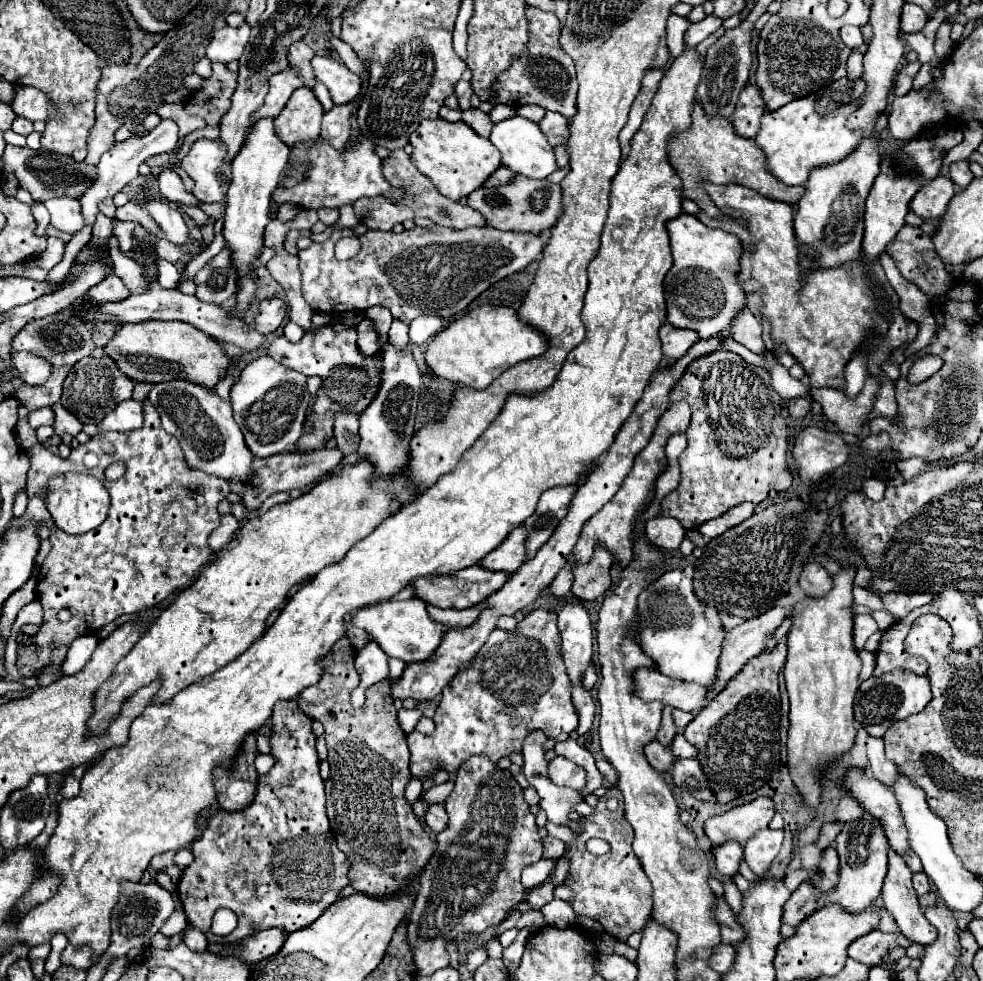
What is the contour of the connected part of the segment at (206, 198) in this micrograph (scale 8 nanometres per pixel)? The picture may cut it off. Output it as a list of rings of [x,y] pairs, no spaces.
[[[198,139],[192,143],[188,155],[182,159],[180,167],[192,177],[194,189],[192,193],[202,203],[218,203],[226,201],[228,181],[222,179],[220,167],[228,165],[226,145],[222,139]]]

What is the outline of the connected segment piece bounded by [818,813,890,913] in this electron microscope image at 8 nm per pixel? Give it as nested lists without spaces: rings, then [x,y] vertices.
[[[866,813],[856,821],[844,823],[840,835],[836,837],[836,849],[840,855],[840,881],[838,881],[836,889],[822,895],[818,907],[838,903],[846,911],[860,913],[866,907],[870,907],[874,903],[874,899],[880,895],[882,883],[886,877],[890,843],[886,841],[886,833],[882,831],[882,823],[878,823],[878,819],[874,819],[872,815],[866,815]]]

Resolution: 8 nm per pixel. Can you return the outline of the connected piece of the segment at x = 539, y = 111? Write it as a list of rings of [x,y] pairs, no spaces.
[[[524,105],[524,107],[520,107],[518,111],[516,111],[520,117],[526,117],[526,119],[530,119],[530,121],[540,121],[542,117],[544,117],[544,109],[542,107],[536,107],[536,105]]]

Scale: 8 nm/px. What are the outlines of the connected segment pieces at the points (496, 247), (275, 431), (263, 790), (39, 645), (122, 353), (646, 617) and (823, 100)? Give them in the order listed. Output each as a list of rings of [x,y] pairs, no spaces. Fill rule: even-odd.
[[[414,227],[412,231],[402,231],[400,235],[394,231],[366,231],[360,235],[362,249],[356,257],[348,261],[338,261],[334,257],[334,245],[340,237],[354,237],[352,229],[334,231],[326,243],[312,243],[308,249],[300,251],[300,271],[302,271],[302,295],[310,303],[314,311],[324,313],[344,313],[344,311],[366,311],[374,305],[384,305],[392,311],[392,315],[406,325],[420,315],[436,315],[436,317],[454,317],[462,313],[482,291],[486,291],[492,283],[504,279],[506,275],[518,273],[526,269],[546,247],[546,241],[534,233],[506,233],[492,227],[474,227],[474,229],[422,229]]]
[[[268,355],[258,357],[242,369],[238,381],[232,385],[230,401],[234,419],[254,457],[270,457],[284,453],[286,449],[296,449],[296,443],[304,433],[306,409],[310,403],[306,375],[280,365]]]
[[[290,701],[276,703],[272,723],[274,735],[270,741],[276,765],[258,779],[254,803],[238,813],[226,813],[220,809],[210,811],[204,833],[192,843],[194,863],[184,869],[178,883],[178,897],[184,905],[188,923],[200,929],[210,945],[238,943],[254,931],[270,927],[280,927],[286,935],[302,927],[310,927],[314,919],[318,919],[332,903],[340,899],[340,891],[348,885],[350,865],[346,855],[336,847],[326,817],[324,781],[318,775],[320,761],[314,749],[316,737],[310,727],[312,721],[298,709],[296,701]],[[220,907],[228,907],[238,915],[238,927],[226,937],[214,935],[210,931],[212,915]]]
[[[144,401],[144,425],[140,429],[94,437],[90,443],[72,449],[68,459],[50,453],[44,445],[34,445],[28,457],[32,465],[26,485],[28,509],[22,515],[22,523],[42,521],[50,527],[52,551],[40,567],[36,587],[36,595],[44,607],[44,625],[34,637],[36,647],[18,651],[18,671],[24,677],[48,663],[60,665],[68,645],[76,637],[98,631],[122,615],[154,607],[168,595],[190,585],[196,571],[208,565],[214,555],[208,537],[220,527],[218,503],[230,493],[230,483],[226,479],[188,467],[178,439],[162,429],[160,415],[150,401]],[[102,441],[112,443],[114,451],[104,453]],[[90,451],[100,457],[94,469],[82,463],[84,455]],[[112,461],[126,463],[126,475],[118,481],[108,481],[104,477]],[[64,471],[88,473],[106,485],[112,505],[100,527],[82,535],[70,535],[54,525],[44,505],[44,487],[52,477]],[[62,607],[72,611],[68,623],[60,623],[58,619]]]
[[[142,321],[134,325],[122,325],[106,343],[104,353],[114,359],[126,377],[146,383],[188,379],[206,387],[214,387],[230,367],[230,357],[210,335],[182,321]]]
[[[666,571],[638,597],[640,635],[638,641],[644,653],[658,665],[658,671],[698,685],[710,687],[718,673],[718,657],[722,653],[722,639],[726,635],[718,611],[704,607],[694,591],[692,579],[684,577],[682,571]]]
[[[842,77],[814,95],[796,99],[772,113],[764,113],[760,133],[754,141],[766,153],[770,173],[786,185],[804,185],[814,167],[824,167],[846,159],[846,155],[850,155],[862,141],[862,131],[848,129],[846,119],[858,109],[864,93],[866,83],[862,77],[854,81]]]

